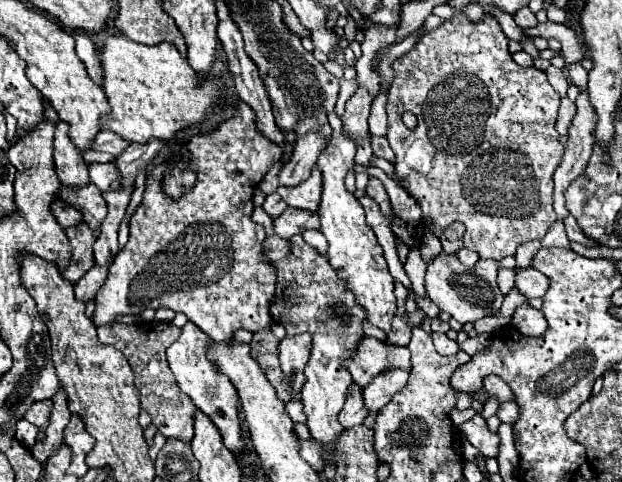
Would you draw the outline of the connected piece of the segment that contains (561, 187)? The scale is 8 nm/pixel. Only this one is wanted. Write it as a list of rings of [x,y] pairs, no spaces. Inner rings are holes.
[[[586,91],[578,95],[576,107],[578,107],[578,111],[568,129],[570,139],[568,139],[568,147],[564,151],[564,159],[558,165],[558,169],[554,171],[554,211],[556,211],[558,221],[564,221],[568,217],[568,209],[564,205],[564,191],[586,169],[586,163],[592,155],[592,145],[594,145],[592,131],[594,131],[596,115],[590,107]]]

